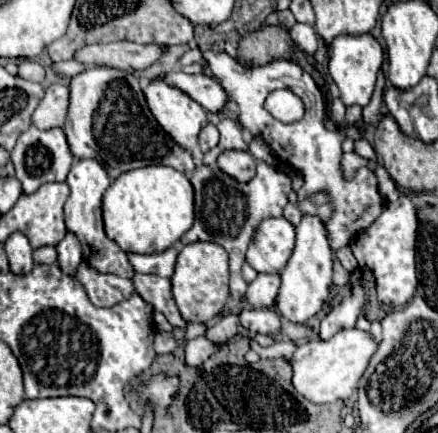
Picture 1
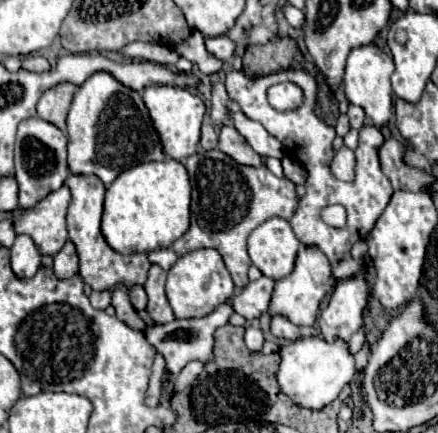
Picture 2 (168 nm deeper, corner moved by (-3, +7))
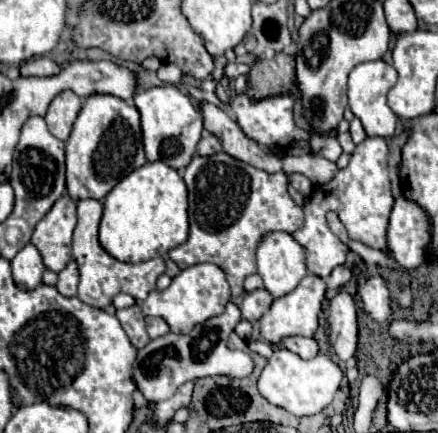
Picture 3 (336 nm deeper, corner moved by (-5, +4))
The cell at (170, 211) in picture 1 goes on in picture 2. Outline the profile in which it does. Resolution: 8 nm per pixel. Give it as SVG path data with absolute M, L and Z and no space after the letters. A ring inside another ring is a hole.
M178 160L144 162L122 172L106 190L102 234L120 254L168 248L190 226L190 176Z

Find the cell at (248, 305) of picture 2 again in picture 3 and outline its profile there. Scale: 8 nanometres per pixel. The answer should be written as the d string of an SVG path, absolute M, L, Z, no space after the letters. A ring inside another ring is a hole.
M256 289L252 293L246 293L244 301L240 305L242 317L250 323L256 323L270 309L272 301L274 301L274 297L266 289Z

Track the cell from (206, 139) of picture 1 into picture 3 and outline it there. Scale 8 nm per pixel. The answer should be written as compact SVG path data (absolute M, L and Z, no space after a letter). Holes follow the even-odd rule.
M204 131L202 139L200 139L200 143L198 143L198 153L200 153L200 155L214 155L214 153L220 153L220 151L222 151L220 141L218 141L212 133Z

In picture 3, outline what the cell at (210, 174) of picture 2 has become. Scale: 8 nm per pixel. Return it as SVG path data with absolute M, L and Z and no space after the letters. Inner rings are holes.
M216 153L210 157L194 155L184 169L184 183L190 201L190 235L188 241L174 247L168 257L180 269L196 263L218 265L230 283L232 297L242 295L244 279L256 273L256 247L262 237L272 231L294 233L304 223L302 207L290 197L288 177L282 171L266 173L230 157L228 153Z

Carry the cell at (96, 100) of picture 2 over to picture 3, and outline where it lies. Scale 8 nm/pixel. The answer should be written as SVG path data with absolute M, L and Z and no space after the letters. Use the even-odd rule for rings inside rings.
M90 95L78 113L78 119L72 127L70 139L66 141L66 189L68 195L74 201L80 199L98 199L102 201L110 189L130 175L134 169L142 167L146 163L144 147L142 147L142 131L140 131L140 113L134 105L128 105L126 101L112 97L112 95Z

